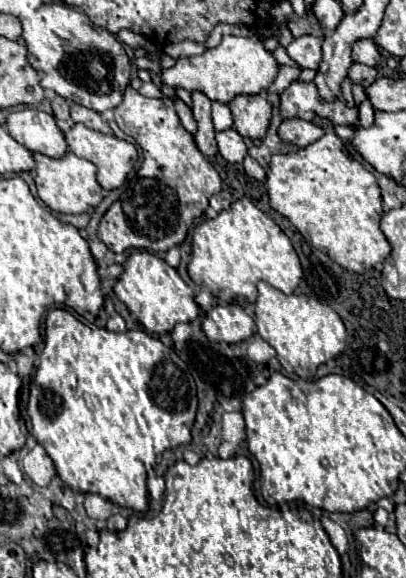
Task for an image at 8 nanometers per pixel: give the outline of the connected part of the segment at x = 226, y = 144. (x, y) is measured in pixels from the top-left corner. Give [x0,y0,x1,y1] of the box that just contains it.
[216,128,246,164]

